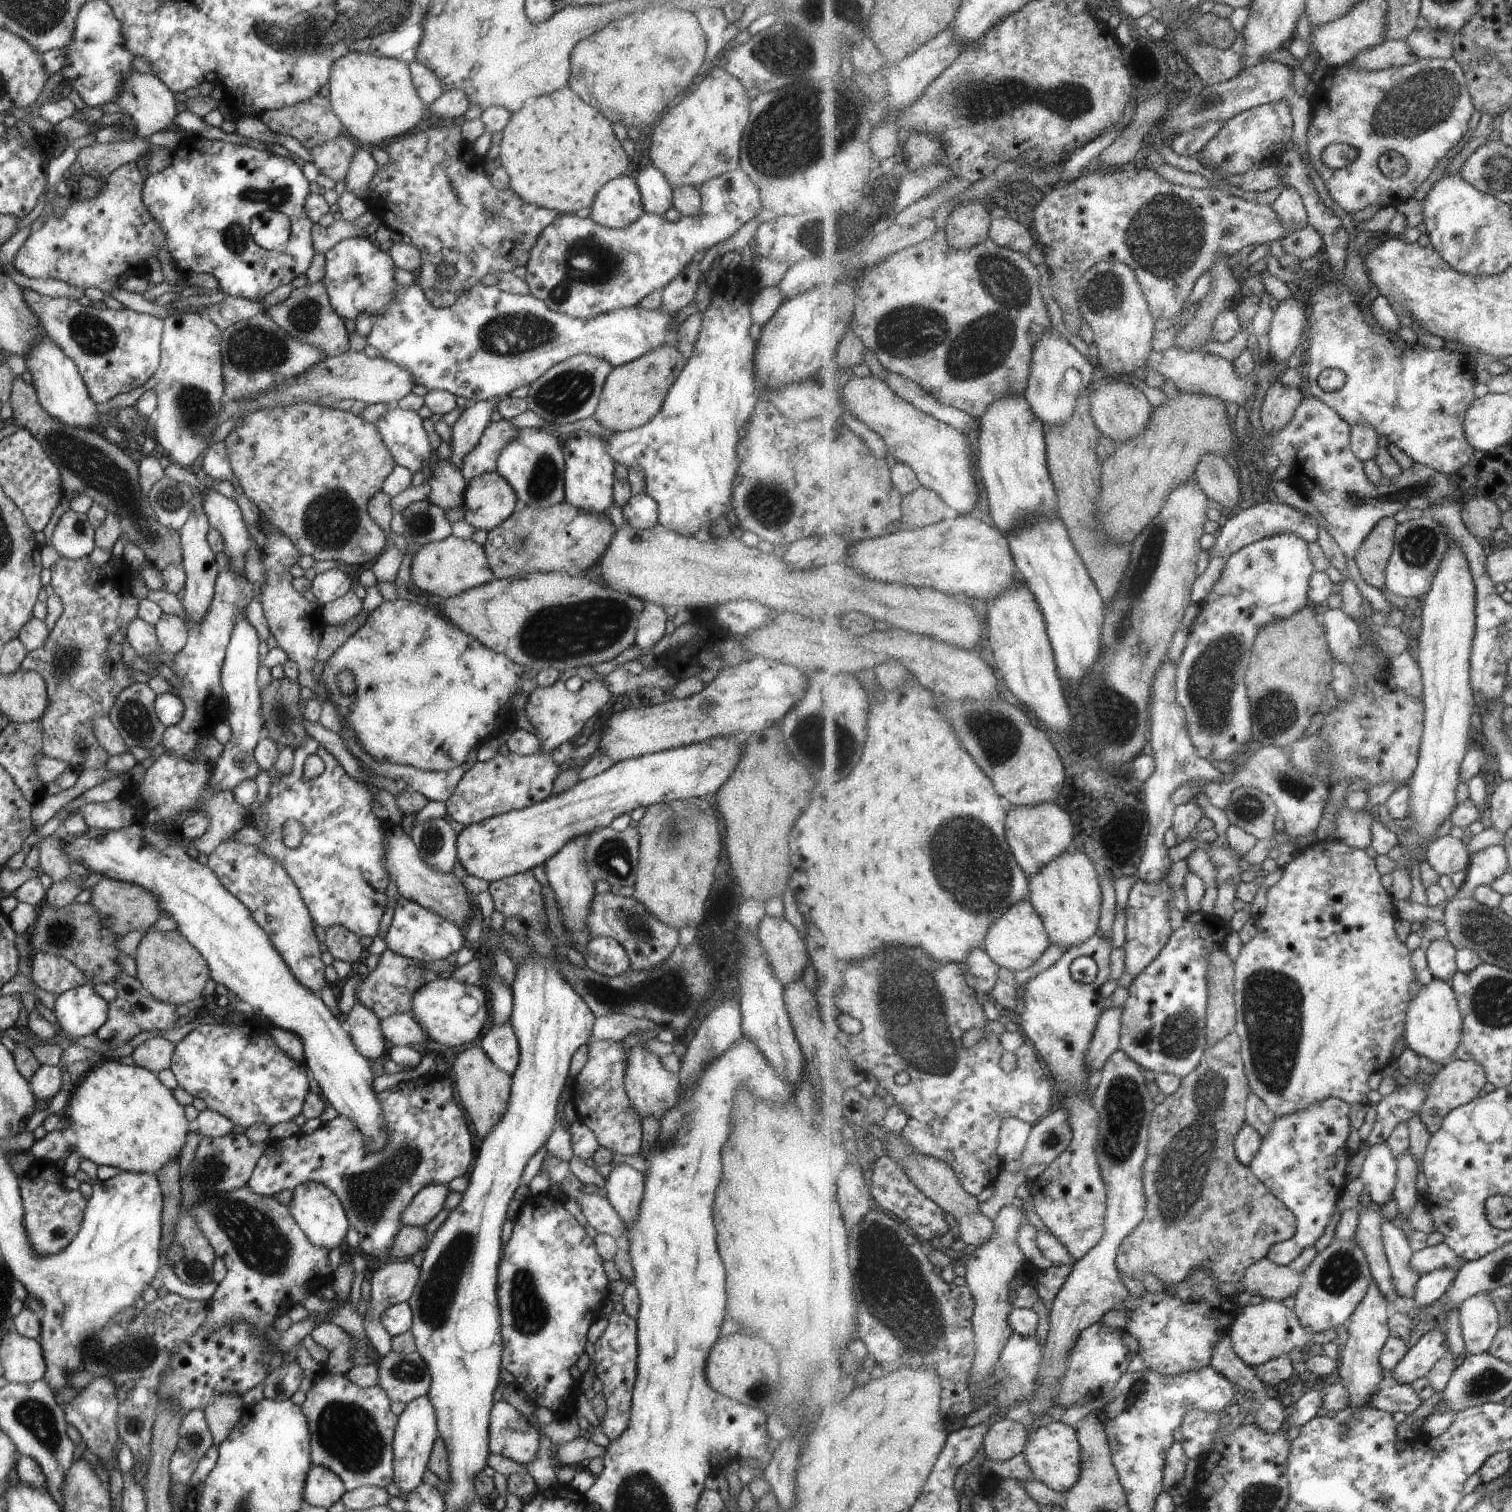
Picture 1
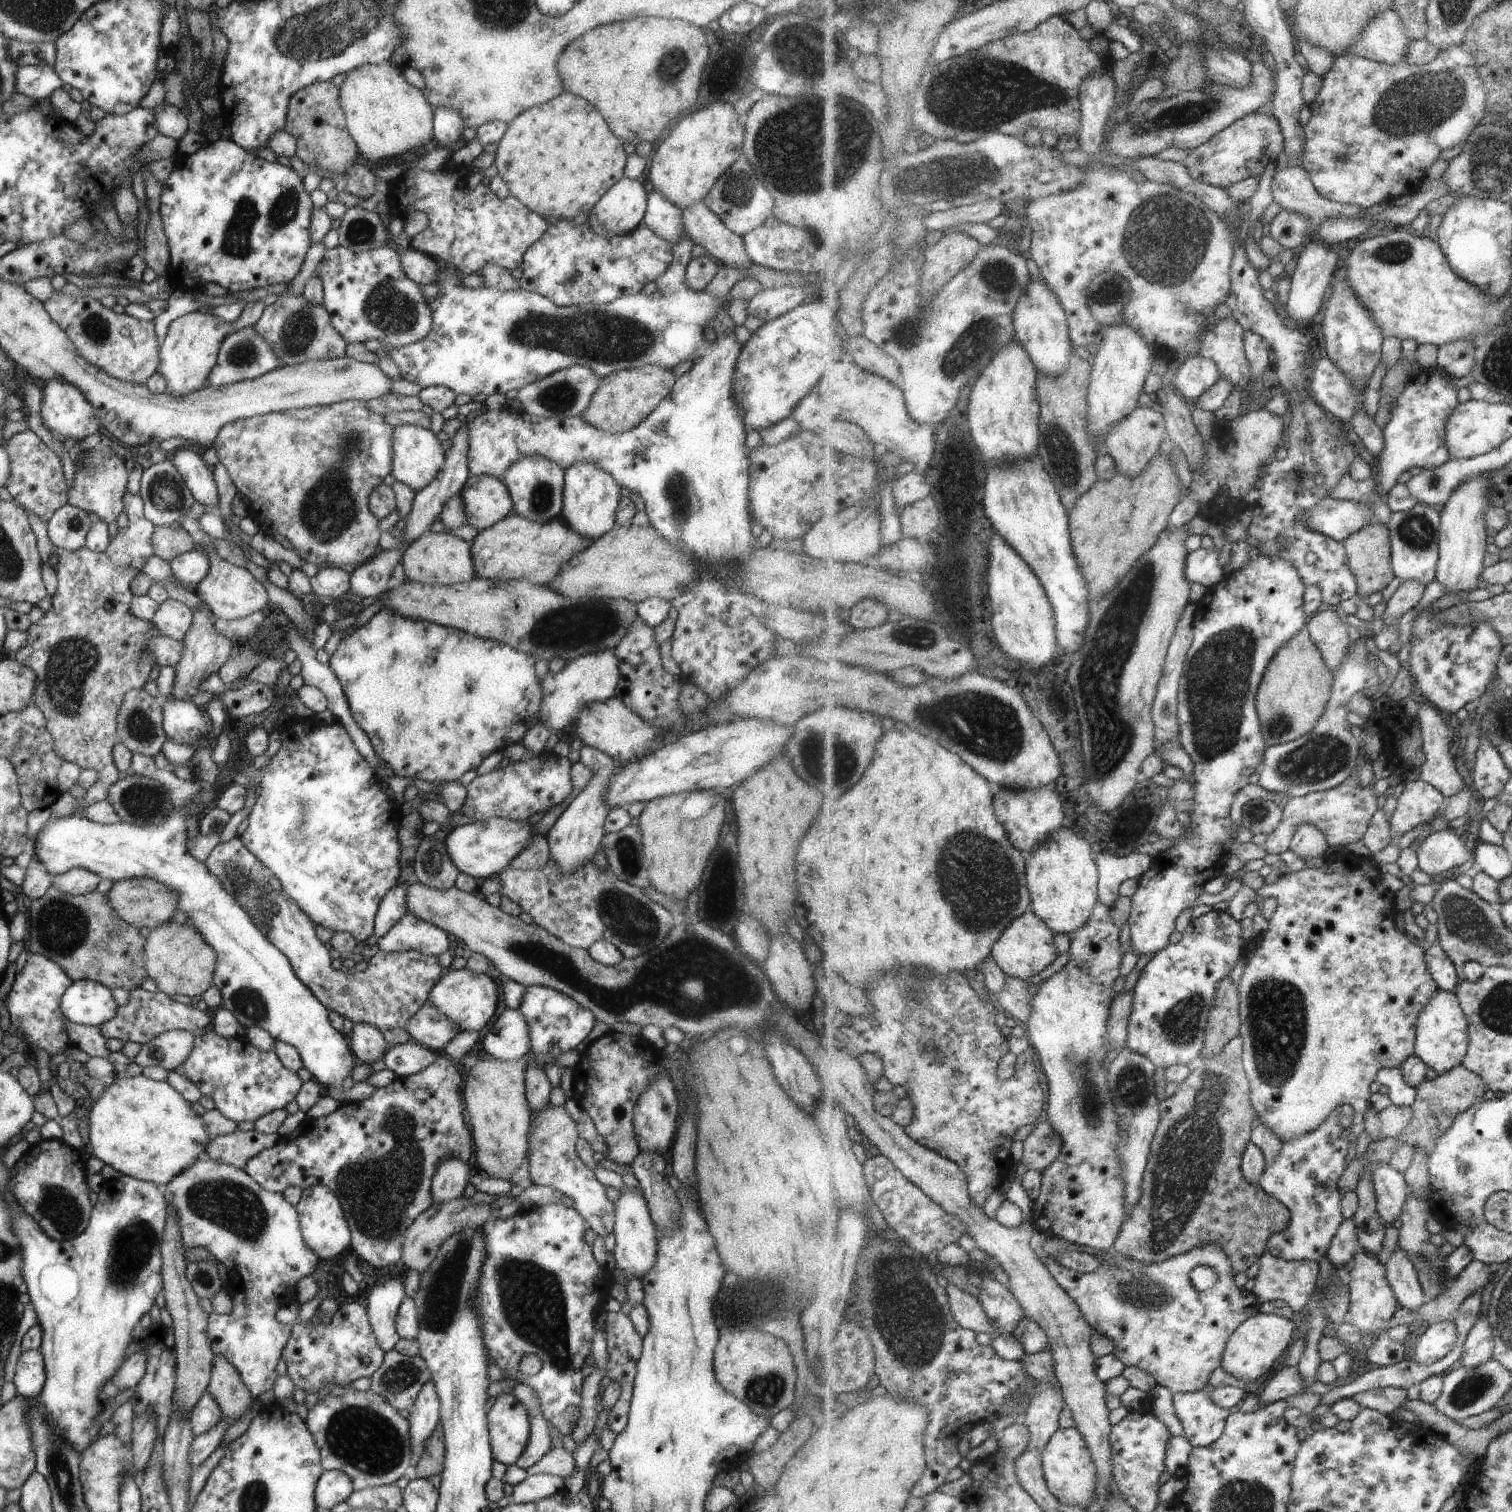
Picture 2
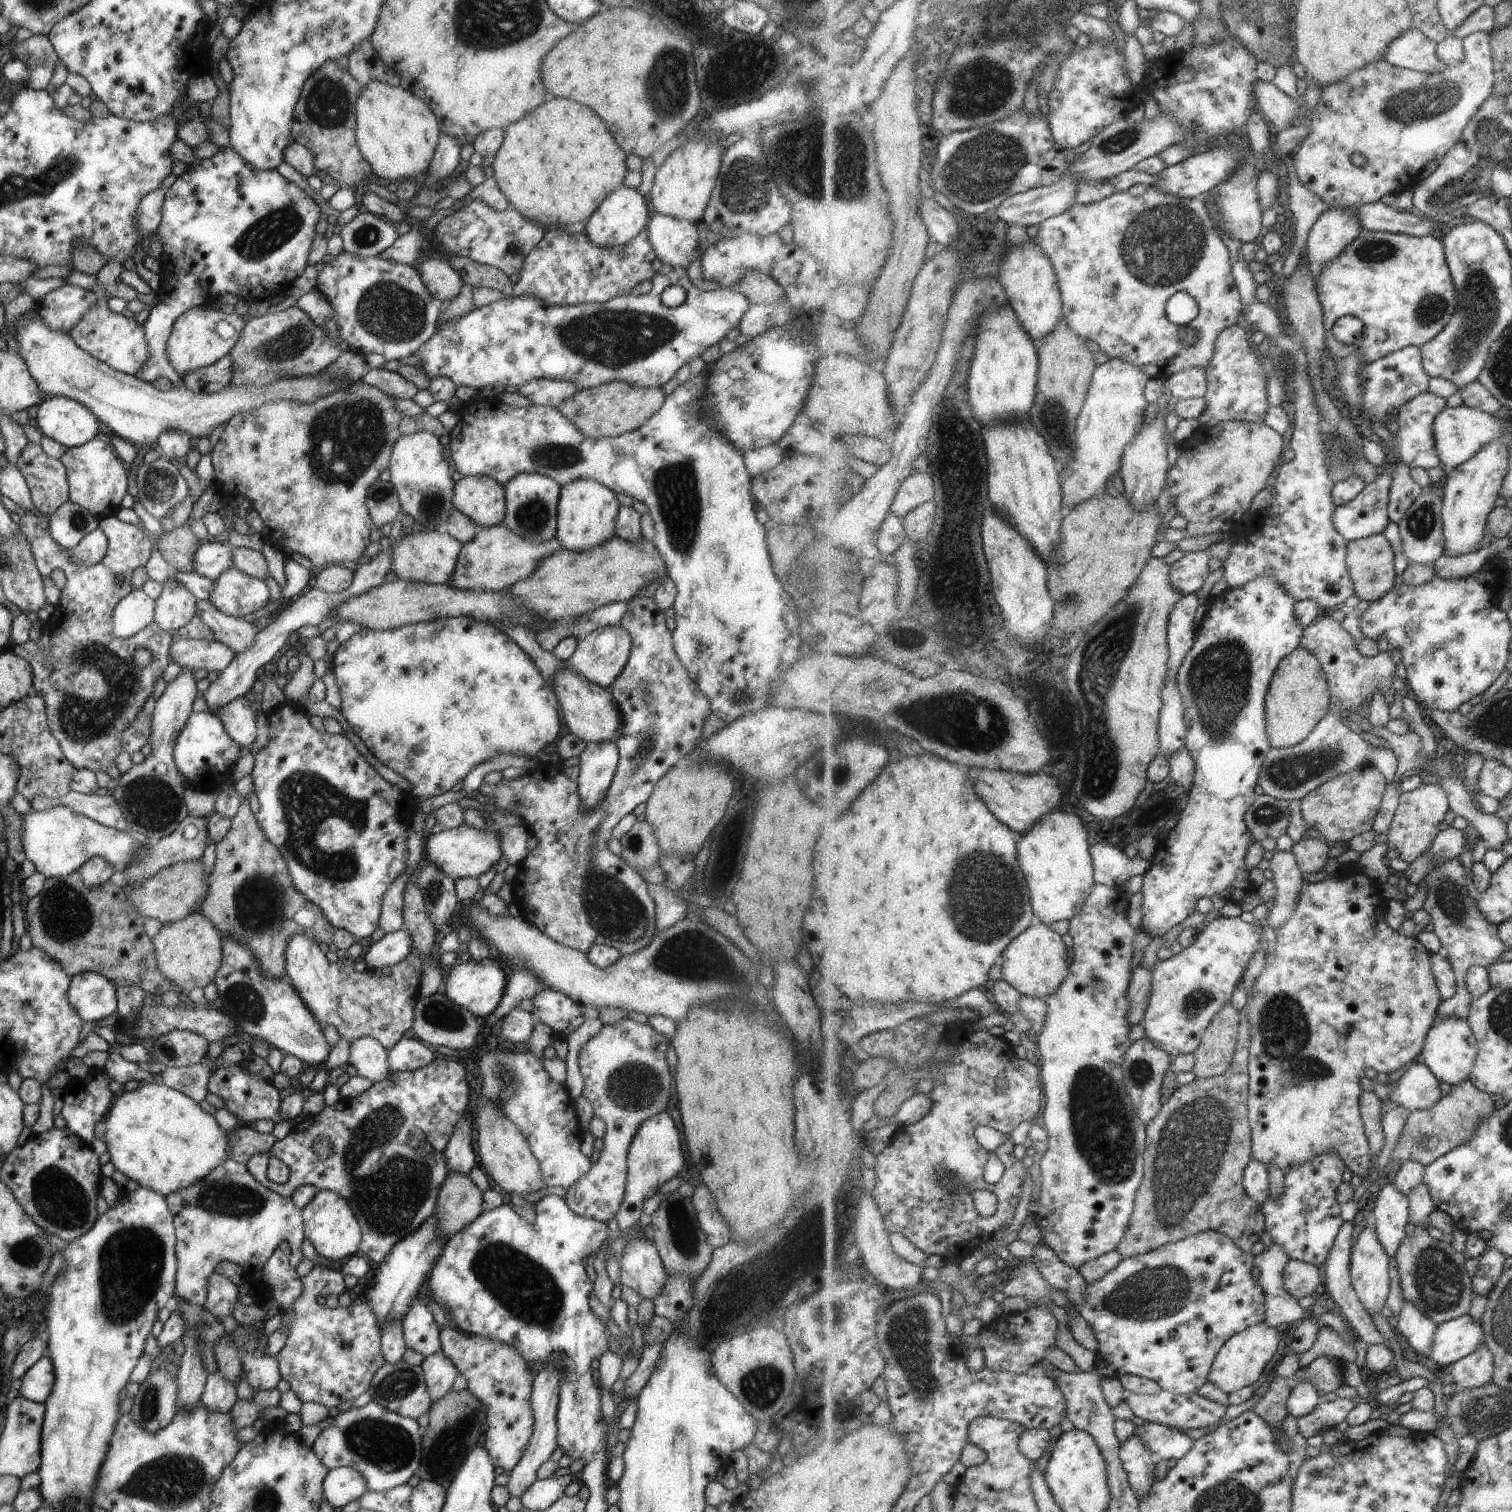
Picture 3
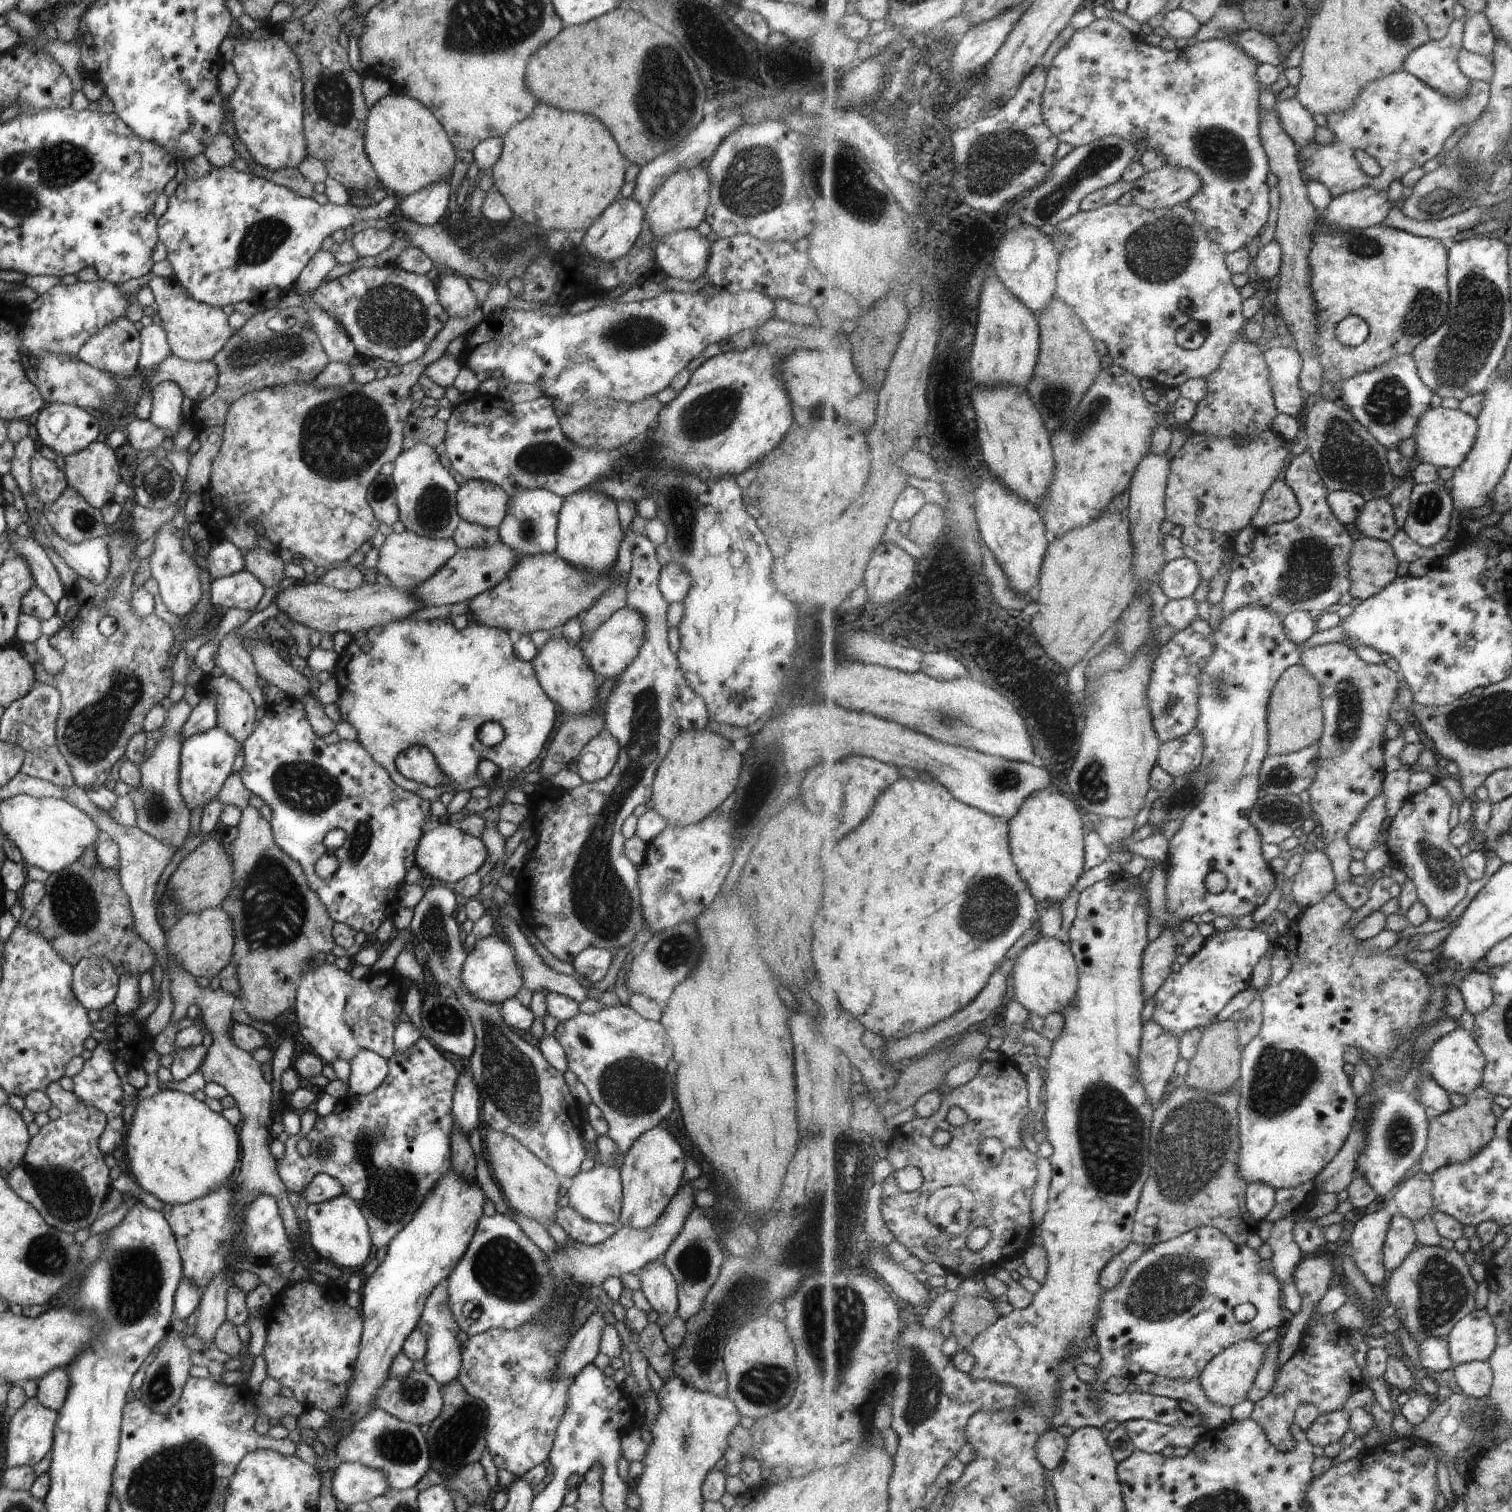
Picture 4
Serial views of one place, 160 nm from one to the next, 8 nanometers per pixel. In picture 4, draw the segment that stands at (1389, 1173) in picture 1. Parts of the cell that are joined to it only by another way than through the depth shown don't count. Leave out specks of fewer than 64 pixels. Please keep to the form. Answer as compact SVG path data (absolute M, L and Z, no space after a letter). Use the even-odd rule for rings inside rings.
M1398 1211L1391 1218L1391 1226L1385 1242L1386 1268L1392 1272L1397 1270L1415 1250L1417 1241L1414 1223Z

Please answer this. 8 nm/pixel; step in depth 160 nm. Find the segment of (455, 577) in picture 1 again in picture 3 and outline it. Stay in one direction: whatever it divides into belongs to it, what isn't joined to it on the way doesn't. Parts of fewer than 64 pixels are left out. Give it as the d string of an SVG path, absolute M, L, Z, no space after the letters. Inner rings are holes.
M412 532L403 536L391 550L391 570L397 579L426 584L449 585L451 572L461 550L461 542L449 534L431 532Z

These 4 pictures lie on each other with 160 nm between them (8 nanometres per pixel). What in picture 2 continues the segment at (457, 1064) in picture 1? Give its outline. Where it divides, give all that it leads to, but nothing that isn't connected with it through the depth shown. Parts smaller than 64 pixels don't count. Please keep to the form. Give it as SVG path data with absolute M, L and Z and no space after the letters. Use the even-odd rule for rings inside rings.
M516 1058L514 1061L477 1060L475 1066L471 1066L467 1071L467 1078L463 1082L463 1102L465 1102L465 1110L467 1110L469 1124L471 1124L472 1163L475 1168L483 1170L493 1178L507 1180L521 1164L528 1150L530 1108L524 1096L522 1072L525 1064L525 1058Z

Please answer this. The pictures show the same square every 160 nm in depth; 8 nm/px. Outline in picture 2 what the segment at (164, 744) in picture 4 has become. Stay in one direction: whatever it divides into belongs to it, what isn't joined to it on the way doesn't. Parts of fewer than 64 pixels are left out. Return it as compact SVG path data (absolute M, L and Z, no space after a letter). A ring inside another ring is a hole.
M205 603L192 610L192 621L183 636L183 648L180 659L172 666L174 678L171 693L166 699L173 701L191 702L191 697L197 694L197 687L207 676L219 670L219 667L233 655L236 644L217 634L213 627L216 617ZM127 773L108 786L106 793L107 802L112 810L117 813L119 821L137 826L149 826L163 822L173 809L171 800L165 793L163 786L156 779L142 778L133 773Z

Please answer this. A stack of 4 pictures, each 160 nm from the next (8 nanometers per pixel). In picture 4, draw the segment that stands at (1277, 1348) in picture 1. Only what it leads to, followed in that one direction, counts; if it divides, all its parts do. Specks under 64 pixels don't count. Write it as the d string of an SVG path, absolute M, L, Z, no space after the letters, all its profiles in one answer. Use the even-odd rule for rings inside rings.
M1243 1340L1219 1354L1207 1366L1199 1379L1209 1400L1230 1408L1247 1401L1247 1394L1253 1388L1255 1380L1264 1366L1263 1362L1266 1361L1267 1347L1267 1344L1257 1343L1254 1340Z

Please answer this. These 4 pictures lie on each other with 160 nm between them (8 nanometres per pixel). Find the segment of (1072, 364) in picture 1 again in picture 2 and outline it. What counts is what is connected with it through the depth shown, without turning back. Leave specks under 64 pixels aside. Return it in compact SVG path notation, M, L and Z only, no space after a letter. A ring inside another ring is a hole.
M1031 279L1027 284L1026 291L1014 310L1014 327L1018 342L1026 348L1027 354L1030 354L1038 374L1060 377L1070 363L1070 356L1075 346L1070 337L1066 310L1058 294L1055 294L1045 279Z

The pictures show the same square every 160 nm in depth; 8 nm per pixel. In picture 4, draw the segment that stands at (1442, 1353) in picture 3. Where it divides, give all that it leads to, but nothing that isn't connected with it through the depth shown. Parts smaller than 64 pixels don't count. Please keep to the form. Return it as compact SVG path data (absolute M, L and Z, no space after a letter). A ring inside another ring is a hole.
M1486 1309L1475 1310L1457 1322L1446 1337L1449 1356L1455 1366L1474 1361L1486 1362L1497 1348L1498 1330Z

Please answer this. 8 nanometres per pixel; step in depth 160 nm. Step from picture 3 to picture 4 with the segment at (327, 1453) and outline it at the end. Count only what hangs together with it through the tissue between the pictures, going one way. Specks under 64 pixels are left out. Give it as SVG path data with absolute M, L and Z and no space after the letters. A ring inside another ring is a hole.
M372 1408L354 1422L350 1432L337 1440L334 1452L341 1463L359 1463L381 1471L387 1479L388 1488L396 1491L413 1487L430 1468L427 1441L419 1427L377 1408Z

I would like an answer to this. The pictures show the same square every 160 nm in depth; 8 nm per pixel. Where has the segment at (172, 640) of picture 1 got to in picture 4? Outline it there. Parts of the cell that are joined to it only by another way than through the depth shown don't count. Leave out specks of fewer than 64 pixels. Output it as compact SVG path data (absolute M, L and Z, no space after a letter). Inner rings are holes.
M171 522L161 525L156 536L150 541L148 561L150 573L158 584L158 594L162 598L161 602L165 608L177 617L189 614L201 596L199 589L198 567L191 559L190 543L187 532L182 534L172 526Z

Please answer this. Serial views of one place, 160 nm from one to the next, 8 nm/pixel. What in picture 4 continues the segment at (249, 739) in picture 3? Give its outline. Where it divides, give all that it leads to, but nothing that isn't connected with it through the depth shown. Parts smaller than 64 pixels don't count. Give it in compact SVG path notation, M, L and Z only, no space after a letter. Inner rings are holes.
M225 673L220 676L204 674L200 682L197 687L200 696L216 694L216 726L241 744L251 734L258 715L253 699Z

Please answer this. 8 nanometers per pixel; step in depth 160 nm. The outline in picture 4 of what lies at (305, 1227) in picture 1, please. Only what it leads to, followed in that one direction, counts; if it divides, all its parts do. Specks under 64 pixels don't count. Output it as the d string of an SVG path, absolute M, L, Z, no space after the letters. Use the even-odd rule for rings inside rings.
M339 1195L331 1200L311 1203L306 1208L309 1242L319 1258L325 1258L341 1268L359 1268L369 1252L371 1241L369 1227L357 1203L347 1195Z

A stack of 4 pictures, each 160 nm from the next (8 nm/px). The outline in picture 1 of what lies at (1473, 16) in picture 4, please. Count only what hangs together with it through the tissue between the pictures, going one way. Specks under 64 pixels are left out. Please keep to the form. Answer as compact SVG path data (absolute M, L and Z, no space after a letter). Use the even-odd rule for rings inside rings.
M1428 58L1421 59L1416 63L1391 67L1388 69L1381 69L1376 71L1363 70L1357 65L1346 64L1342 67L1328 67L1325 70L1324 76L1317 83L1318 87L1314 95L1309 98L1310 105L1313 110L1313 124L1309 127L1308 132L1308 156L1314 169L1322 176L1324 185L1326 186L1330 196L1341 206L1346 212L1351 215L1356 212L1362 211L1368 206L1375 205L1376 207L1396 206L1398 203L1404 203L1409 198L1414 198L1415 192L1419 190L1419 186L1425 184L1425 180L1433 174L1433 170L1437 168L1437 164L1465 138L1465 134L1469 132L1469 122L1471 116L1475 112L1475 103L1472 94L1470 93L1470 86L1466 74L1457 59L1444 59L1444 58ZM1341 143L1342 145L1352 146L1357 150L1358 156L1356 159L1344 169L1333 170L1328 167L1322 159L1322 154L1329 146Z

